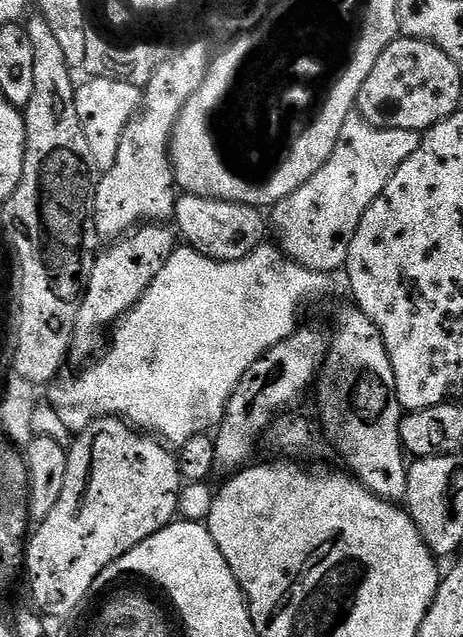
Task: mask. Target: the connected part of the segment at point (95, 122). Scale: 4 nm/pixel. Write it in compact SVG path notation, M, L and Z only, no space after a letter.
M89 77L86 80L84 84L82 82L77 85L75 107L87 144L90 145L90 150L94 154L96 167L103 172L112 168L117 162L121 136L124 135L125 128L143 105L143 89L136 85L105 78Z

